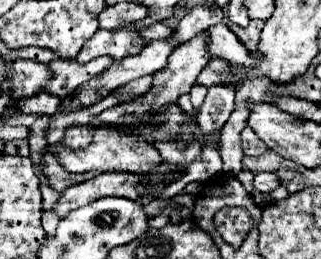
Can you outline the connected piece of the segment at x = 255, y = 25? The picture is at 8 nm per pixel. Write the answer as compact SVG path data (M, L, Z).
M227 21L227 27L247 45L247 49L257 49L257 43L259 43L259 33L263 29L263 21L251 21L247 29L241 29L237 25L231 25L231 21Z

